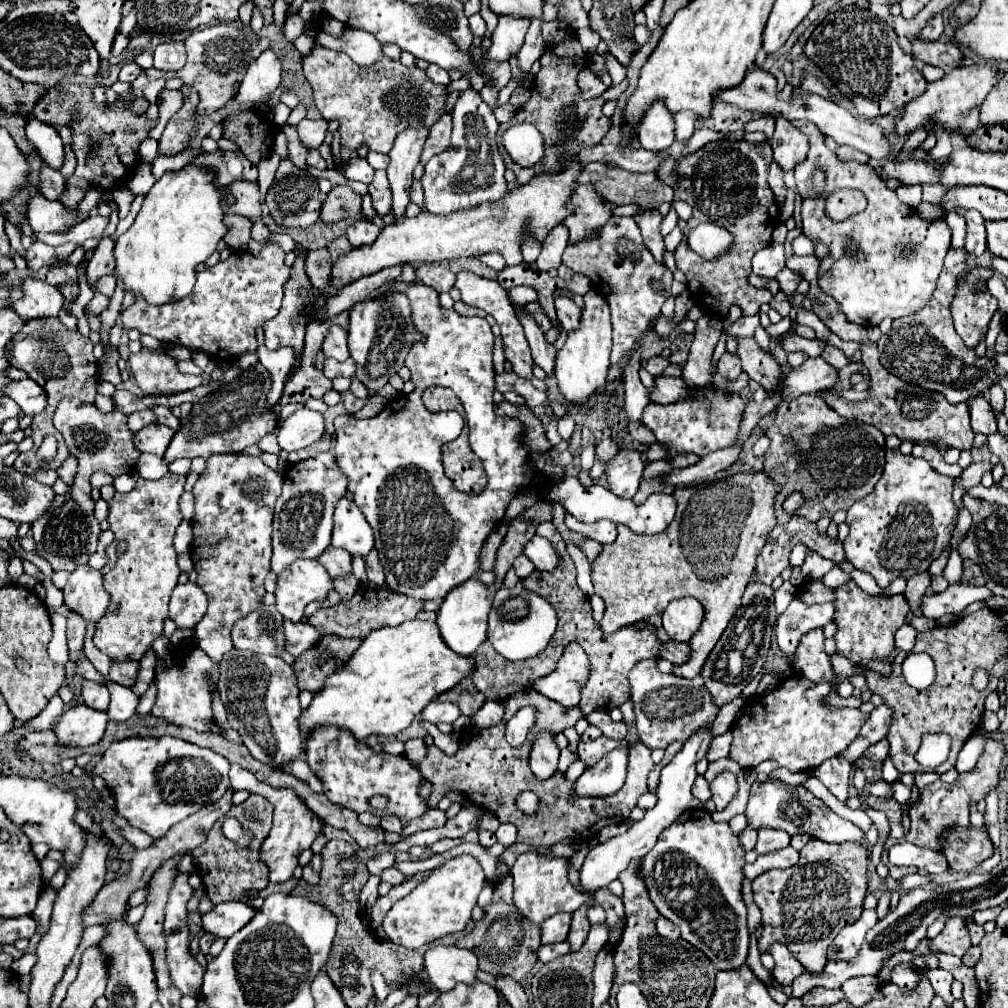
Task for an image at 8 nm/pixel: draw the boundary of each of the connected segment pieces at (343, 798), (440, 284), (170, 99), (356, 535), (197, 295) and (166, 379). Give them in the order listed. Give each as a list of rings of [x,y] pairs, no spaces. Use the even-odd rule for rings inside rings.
[[[319,727],[315,735],[307,735],[307,765],[325,783],[325,795],[355,813],[371,811],[375,815],[397,815],[407,821],[421,817],[427,805],[419,797],[423,775],[403,755],[375,753],[367,743],[359,743],[351,737],[351,731],[339,731],[339,727]],[[385,795],[389,799],[383,811],[375,811],[369,805],[369,797]]]
[[[421,265],[417,269],[417,279],[427,283],[427,287],[435,287],[435,291],[449,291],[455,285],[455,273],[443,265]]]
[[[161,89],[157,101],[159,101],[159,123],[157,123],[155,129],[149,131],[149,137],[153,137],[153,139],[159,139],[159,135],[163,133],[163,127],[167,125],[167,121],[183,105],[183,93],[181,91],[171,91],[171,89]]]
[[[345,497],[335,507],[335,529],[331,545],[361,557],[373,549],[373,531],[365,515],[359,511],[359,507],[355,507],[353,501]]]
[[[273,241],[265,243],[257,257],[249,251],[233,251],[229,259],[197,273],[197,283],[191,295],[163,307],[147,305],[143,299],[135,299],[133,305],[121,313],[121,323],[125,329],[135,327],[143,335],[157,337],[165,345],[173,343],[187,349],[205,351],[215,359],[255,353],[255,329],[261,323],[273,319],[281,309],[283,283],[291,273],[283,259],[283,249]]]
[[[143,347],[139,353],[129,355],[129,365],[143,393],[179,393],[203,383],[203,377],[179,373],[177,359],[163,351],[159,353]]]

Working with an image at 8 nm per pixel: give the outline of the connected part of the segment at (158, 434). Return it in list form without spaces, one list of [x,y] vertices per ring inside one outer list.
[[[151,423],[143,427],[139,433],[135,433],[135,445],[141,453],[155,453],[163,457],[167,443],[171,443],[171,435],[175,435],[171,427],[161,425],[161,423]]]

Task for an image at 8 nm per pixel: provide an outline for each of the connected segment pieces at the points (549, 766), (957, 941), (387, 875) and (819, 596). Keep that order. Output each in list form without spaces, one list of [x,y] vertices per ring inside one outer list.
[[[541,731],[531,745],[529,765],[531,765],[531,771],[535,773],[537,779],[549,779],[557,771],[559,747],[553,737],[555,735],[549,731]]]
[[[959,917],[949,919],[945,929],[937,937],[933,937],[929,943],[929,949],[957,955],[957,957],[963,957],[969,947],[971,947],[969,933],[967,933],[967,927],[963,925],[963,919]]]
[[[393,867],[393,869],[383,871],[381,881],[387,881],[387,883],[391,883],[391,885],[401,885],[401,883],[405,883],[405,875],[403,875],[399,869]]]
[[[805,579],[797,587],[797,597],[807,605],[821,605],[835,601],[835,593],[831,587],[823,583],[823,579]]]

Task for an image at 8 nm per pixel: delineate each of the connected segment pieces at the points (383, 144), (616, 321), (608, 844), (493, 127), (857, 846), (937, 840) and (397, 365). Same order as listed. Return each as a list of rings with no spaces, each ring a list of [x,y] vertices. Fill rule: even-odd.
[[[317,43],[311,49],[311,53],[303,57],[303,75],[307,77],[307,81],[313,87],[315,105],[321,111],[323,119],[339,121],[341,143],[351,151],[357,151],[365,143],[371,151],[389,153],[395,137],[405,127],[409,127],[409,125],[411,127],[431,127],[443,115],[443,107],[445,107],[445,99],[447,99],[445,85],[431,83],[429,77],[425,75],[425,71],[415,65],[405,67],[399,61],[393,61],[387,55],[383,55],[375,65],[361,67],[349,55],[325,49]]]
[[[611,217],[599,229],[597,237],[569,243],[563,253],[563,263],[575,273],[587,275],[593,289],[607,297],[613,321],[611,363],[619,363],[621,357],[635,349],[639,339],[647,333],[649,323],[659,315],[665,299],[671,297],[673,273],[663,263],[651,259],[651,253],[643,245],[639,227],[631,217]]]
[[[703,727],[703,731],[697,731],[695,735],[691,735],[691,739],[687,739],[687,743],[683,745],[683,749],[673,757],[673,761],[663,767],[663,771],[661,771],[661,783],[657,787],[657,797],[659,797],[657,805],[645,813],[645,819],[639,821],[639,823],[635,823],[627,833],[623,833],[619,837],[613,837],[613,839],[605,841],[605,843],[599,843],[599,845],[595,845],[589,851],[589,855],[585,857],[585,863],[583,863],[581,871],[579,871],[581,885],[587,891],[597,891],[601,887],[607,887],[611,881],[615,881],[619,877],[619,873],[623,869],[627,869],[627,865],[629,865],[631,859],[639,859],[639,857],[647,855],[647,851],[651,851],[651,847],[655,845],[659,833],[665,827],[669,827],[671,823],[675,823],[683,811],[695,809],[695,807],[703,805],[703,803],[699,803],[691,795],[691,785],[693,785],[693,781],[697,777],[695,763],[705,757],[711,739],[713,739],[713,735],[711,735],[709,727]]]
[[[471,87],[459,93],[459,99],[453,107],[451,117],[453,117],[451,147],[447,147],[443,153],[435,155],[425,165],[425,173],[421,177],[421,185],[423,185],[423,193],[425,193],[425,209],[429,213],[435,213],[435,215],[447,215],[447,213],[453,213],[453,211],[459,211],[459,209],[481,205],[485,201],[499,201],[507,193],[507,183],[505,183],[505,177],[503,177],[505,165],[503,165],[503,159],[499,155],[497,139],[495,139],[499,123],[493,117],[493,109]]]
[[[811,839],[803,849],[799,863],[789,869],[771,869],[753,879],[753,899],[761,909],[763,917],[763,935],[759,941],[759,949],[763,953],[769,951],[773,941],[779,941],[789,947],[795,959],[807,971],[823,971],[827,957],[825,951],[833,943],[835,935],[845,927],[859,919],[863,911],[863,899],[869,885],[869,849],[863,843],[825,843],[819,839]]]
[[[987,739],[985,751],[979,757],[979,763],[973,771],[961,773],[955,783],[943,783],[939,779],[935,783],[929,783],[923,789],[921,801],[911,805],[911,813],[909,813],[911,829],[905,833],[903,841],[939,851],[941,849],[941,835],[947,829],[951,829],[951,827],[969,827],[969,801],[983,799],[991,789],[995,789],[999,785],[999,767],[1001,767],[1001,759],[1005,757],[1005,753],[1007,751],[1005,751],[1003,741]]]
[[[391,291],[387,299],[365,299],[349,311],[349,351],[357,363],[355,377],[369,389],[381,389],[405,363],[409,349],[423,337],[411,323],[411,307],[403,291]]]

